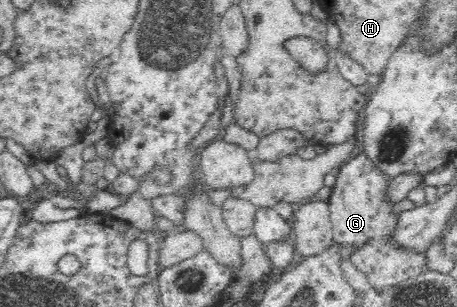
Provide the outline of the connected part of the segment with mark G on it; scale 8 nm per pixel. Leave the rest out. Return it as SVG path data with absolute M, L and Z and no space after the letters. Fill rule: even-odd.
M363 152L350 159L339 168L337 179L328 200L333 228L333 241L345 248L352 247L351 260L368 274L372 287L385 289L390 285L400 285L412 274L422 274L428 270L426 255L422 252L407 252L395 249L389 242L389 234L395 225L397 214L393 213L395 204L384 201L384 189L388 179L378 173L366 159Z

